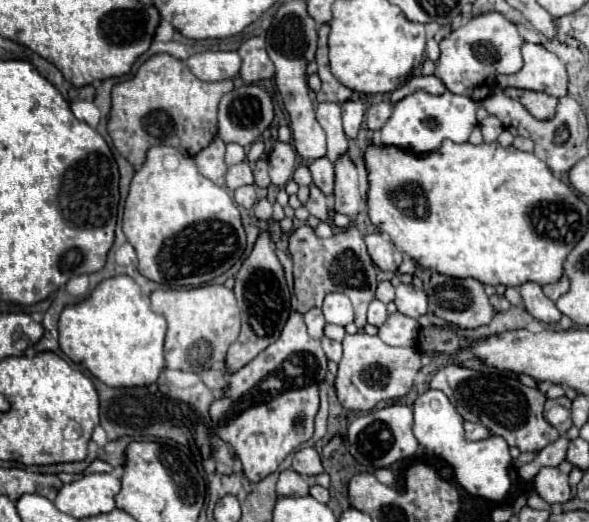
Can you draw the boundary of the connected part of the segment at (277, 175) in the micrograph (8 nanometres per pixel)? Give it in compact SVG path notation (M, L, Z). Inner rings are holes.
M276 142L274 150L268 156L268 164L270 164L272 184L274 186L284 186L292 178L292 174L294 174L296 150L290 144Z

